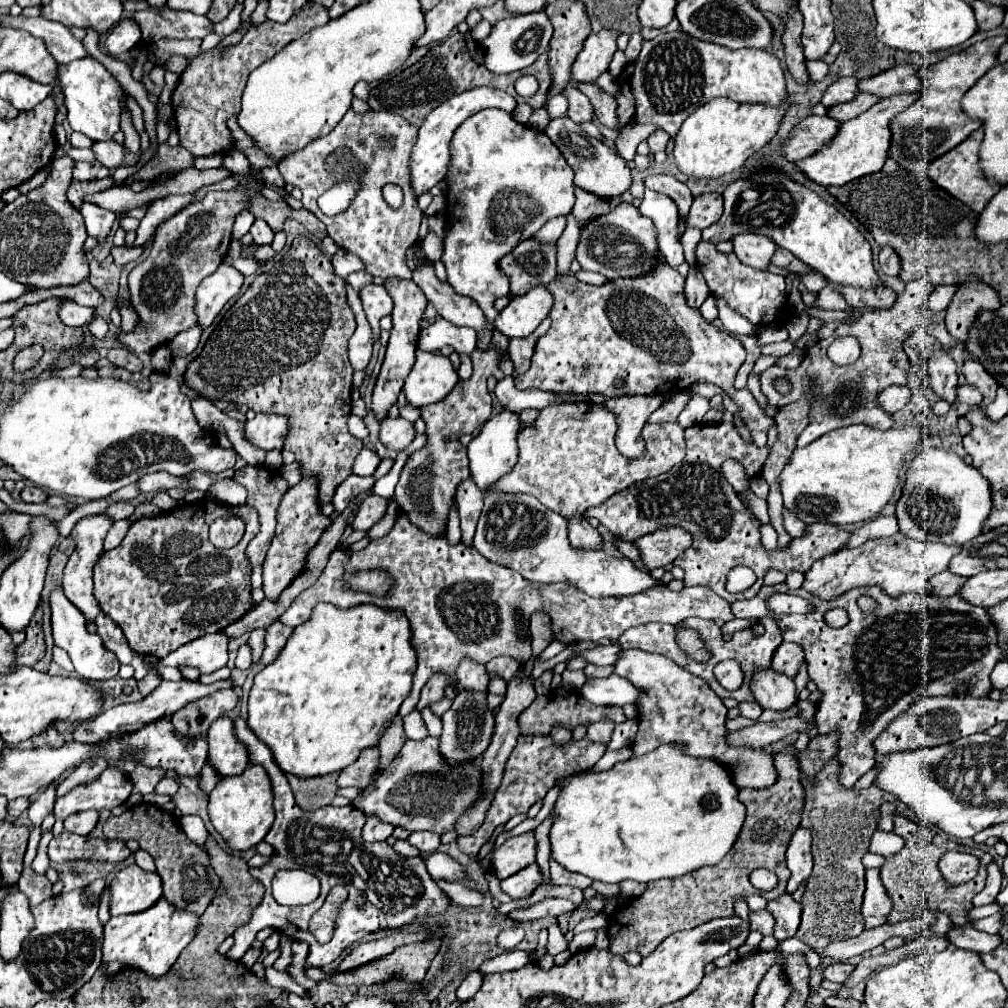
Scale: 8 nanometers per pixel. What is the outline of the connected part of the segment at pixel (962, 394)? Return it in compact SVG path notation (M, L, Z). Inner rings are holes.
M958 384L956 386L956 400L958 402L966 402L966 404L980 404L982 402L982 394L970 384Z

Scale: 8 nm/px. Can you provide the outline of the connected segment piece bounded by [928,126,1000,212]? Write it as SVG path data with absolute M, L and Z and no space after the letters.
M980 126L974 134L970 134L964 142L960 142L954 150L942 154L940 158L930 162L930 166L928 166L928 176L938 186L942 186L946 192L950 192L954 198L966 202L974 212L982 212L984 206L990 202L990 198L1000 190L1000 184L990 182L986 178L986 174L982 172L982 168L980 168L980 144L982 144L982 138L984 138L984 130Z

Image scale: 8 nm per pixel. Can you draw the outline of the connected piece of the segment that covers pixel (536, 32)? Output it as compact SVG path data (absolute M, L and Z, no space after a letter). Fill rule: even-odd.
M544 10L520 16L508 16L492 26L490 36L482 42L486 48L486 66L496 74L508 74L514 70L522 70L530 66L540 54L548 50L548 42L552 38L552 24Z

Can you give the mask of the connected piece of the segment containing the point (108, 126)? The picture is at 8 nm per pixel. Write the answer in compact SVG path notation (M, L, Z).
M90 56L78 62L60 64L58 78L60 78L60 88L64 92L64 102L68 108L68 122L72 130L86 134L94 142L102 140L102 134L104 134L104 140L110 140L120 130L120 118L128 106L128 94L122 88L122 84L98 60Z

